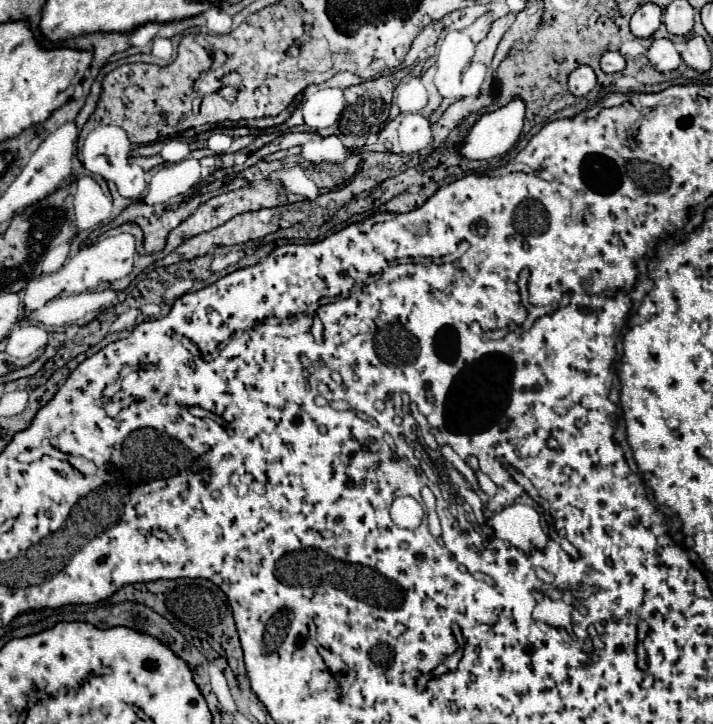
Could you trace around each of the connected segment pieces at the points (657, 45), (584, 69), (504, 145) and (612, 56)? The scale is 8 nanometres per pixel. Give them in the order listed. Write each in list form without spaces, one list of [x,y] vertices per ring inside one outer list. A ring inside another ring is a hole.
[[[658,38],[658,40],[652,42],[652,46],[648,50],[648,60],[660,72],[676,70],[680,66],[680,62],[682,62],[680,54],[674,48],[674,42],[666,40],[666,38]]]
[[[580,66],[570,72],[568,76],[568,90],[574,96],[584,96],[596,86],[596,74],[590,66]]]
[[[514,96],[506,106],[478,118],[460,144],[460,154],[468,160],[488,160],[506,154],[522,132],[524,102]]]
[[[606,52],[602,56],[602,64],[600,66],[602,66],[602,70],[606,74],[612,74],[612,72],[622,72],[626,62],[624,62],[624,56],[620,52]]]

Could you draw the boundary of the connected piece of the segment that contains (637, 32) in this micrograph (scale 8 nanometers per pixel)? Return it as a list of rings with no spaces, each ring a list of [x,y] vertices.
[[[642,4],[632,20],[630,20],[630,30],[638,38],[648,38],[656,32],[656,28],[662,24],[662,10],[656,4]]]

